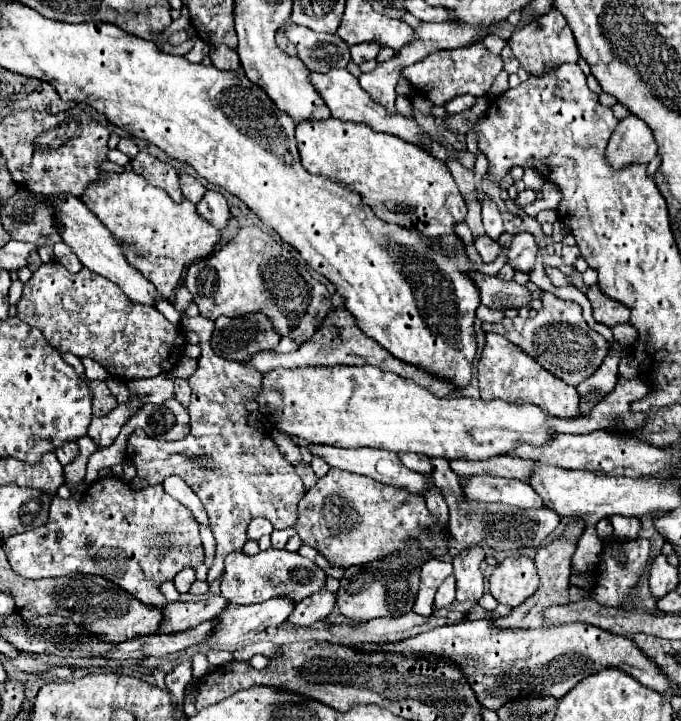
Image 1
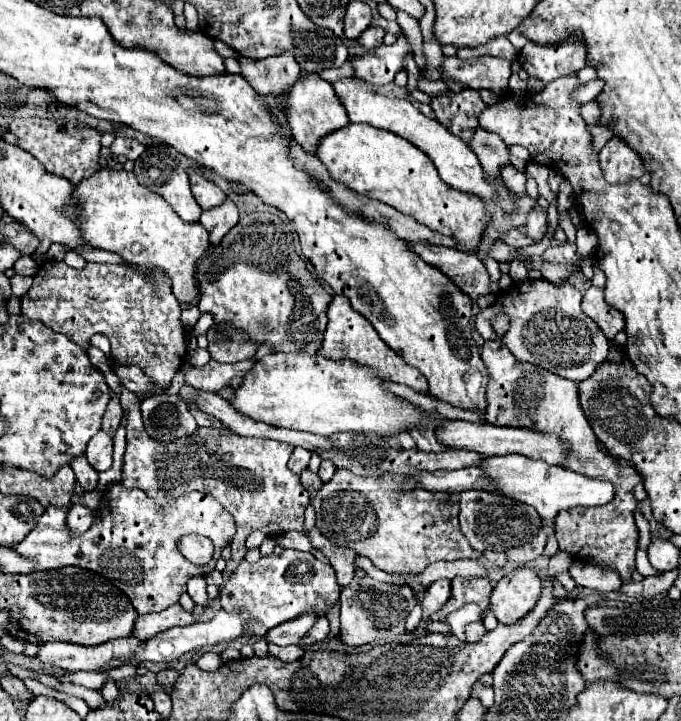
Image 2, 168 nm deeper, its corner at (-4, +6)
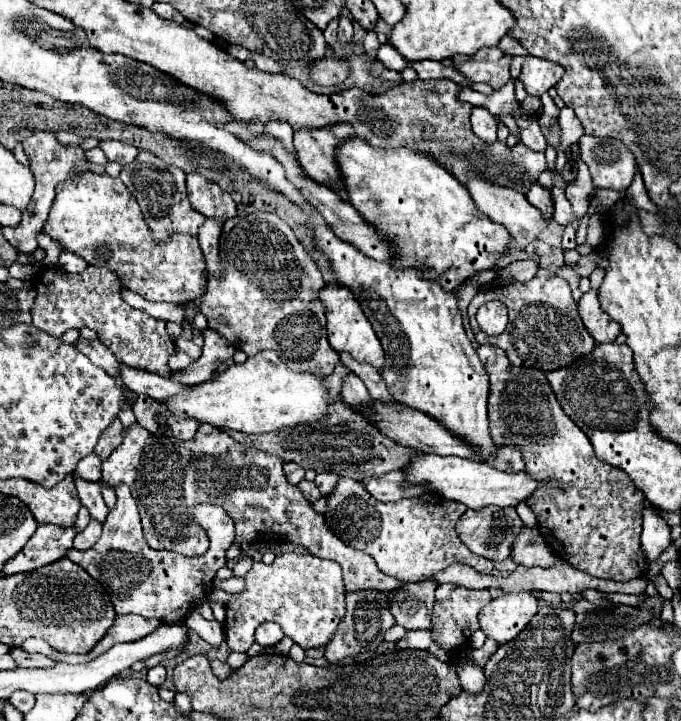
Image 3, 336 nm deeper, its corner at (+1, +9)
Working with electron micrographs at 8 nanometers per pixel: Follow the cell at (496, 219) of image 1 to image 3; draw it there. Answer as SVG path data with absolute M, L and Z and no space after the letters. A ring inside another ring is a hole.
M473 107L471 125L473 125L475 135L479 139L483 139L485 143L495 143L497 141L497 121L485 107Z

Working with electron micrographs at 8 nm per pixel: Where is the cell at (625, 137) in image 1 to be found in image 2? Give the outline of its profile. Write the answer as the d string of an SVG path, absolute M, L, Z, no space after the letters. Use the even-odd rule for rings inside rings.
M612 136L600 150L600 166L610 184L628 182L644 174L642 156L632 146L628 146L626 140L622 142L620 136Z

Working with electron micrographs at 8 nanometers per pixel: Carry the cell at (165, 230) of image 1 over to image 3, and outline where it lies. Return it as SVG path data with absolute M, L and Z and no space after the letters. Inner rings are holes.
M87 171L73 181L59 183L43 233L57 239L63 251L79 255L89 265L109 267L125 283L123 287L147 301L187 305L207 291L205 261L197 237L173 235L169 243L153 243L137 201L119 177Z

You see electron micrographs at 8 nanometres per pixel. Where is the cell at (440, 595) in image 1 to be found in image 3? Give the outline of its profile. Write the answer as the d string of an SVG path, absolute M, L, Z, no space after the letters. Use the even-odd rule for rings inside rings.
M405 583L389 593L389 607L395 623L413 629L431 629L431 611L437 583Z

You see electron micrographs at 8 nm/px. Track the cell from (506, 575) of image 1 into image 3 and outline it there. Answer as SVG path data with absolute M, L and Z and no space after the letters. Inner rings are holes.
M505 593L481 609L479 625L487 637L503 645L527 627L537 609L539 601L531 593Z

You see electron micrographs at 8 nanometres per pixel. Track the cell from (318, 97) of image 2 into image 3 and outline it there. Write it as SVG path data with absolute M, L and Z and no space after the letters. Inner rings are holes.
M349 123L295 131L295 151L303 171L321 185L343 185L335 151L339 143L345 143L351 137L355 137L355 131Z

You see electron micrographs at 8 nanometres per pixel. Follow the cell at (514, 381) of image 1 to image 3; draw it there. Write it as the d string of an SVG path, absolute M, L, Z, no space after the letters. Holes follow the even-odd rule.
M479 345L477 355L481 363L485 365L485 371L489 373L489 381L491 381L489 429L491 429L491 437L495 445L517 447L525 459L525 465L527 465L525 471L529 471L529 477L541 483L545 481L551 483L551 485L541 485L525 501L533 509L539 521L539 533L547 539L551 549L575 569L585 571L597 579L631 581L637 577L647 577L649 561L643 555L641 543L639 543L641 507L645 503L645 495L633 485L633 481L621 469L609 467L607 463L595 457L589 437L565 415L543 371L527 369L527 367L513 367L501 349L491 347L491 345Z

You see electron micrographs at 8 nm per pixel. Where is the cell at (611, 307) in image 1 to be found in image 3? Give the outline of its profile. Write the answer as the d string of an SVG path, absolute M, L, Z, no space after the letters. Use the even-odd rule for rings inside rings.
M591 289L585 293L579 301L579 315L583 325L587 327L589 335L595 339L595 343L611 343L621 333L621 327L617 321L613 321L601 307L597 299L597 291Z

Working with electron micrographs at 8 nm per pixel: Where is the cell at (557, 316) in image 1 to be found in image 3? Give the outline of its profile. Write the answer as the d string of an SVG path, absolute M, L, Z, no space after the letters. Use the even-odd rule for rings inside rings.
M539 269L537 275L527 283L513 283L509 287L495 287L485 293L477 293L475 299L469 303L469 321L475 333L475 341L479 345L489 343L493 347L503 349L511 365L515 367L523 365L541 371L561 369L573 363L573 359L587 355L595 347L593 337L587 333L585 325L581 323L581 317L577 313L577 303L571 297L571 289L567 281L547 269ZM491 299L501 301L509 309L509 325L501 335L483 333L475 321L477 309Z

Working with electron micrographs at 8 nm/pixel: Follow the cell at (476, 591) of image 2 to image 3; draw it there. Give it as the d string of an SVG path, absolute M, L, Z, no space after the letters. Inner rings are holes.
M453 583L439 585L435 593L435 607L433 607L433 629L431 631L409 631L401 641L395 643L395 647L429 651L437 659L449 661L451 657L457 657L459 651L469 645L467 641L471 633L479 629L477 615L489 601L491 601L491 593L487 589L465 589Z

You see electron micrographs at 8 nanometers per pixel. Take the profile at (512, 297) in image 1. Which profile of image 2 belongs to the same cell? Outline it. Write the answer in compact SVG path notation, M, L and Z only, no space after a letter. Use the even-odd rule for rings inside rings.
M416 242L412 244L418 256L422 256L424 262L434 264L442 272L446 272L448 278L454 280L462 292L466 292L470 298L478 300L480 296L490 294L490 274L486 272L486 266L478 260L478 256L456 250L456 248L444 248L434 246L428 242Z

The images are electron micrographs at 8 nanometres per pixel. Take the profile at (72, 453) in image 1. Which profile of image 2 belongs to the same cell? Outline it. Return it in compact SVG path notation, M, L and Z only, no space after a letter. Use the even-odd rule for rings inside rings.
M80 454L78 458L74 458L70 462L74 474L76 474L76 480L80 482L80 486L84 488L84 492L92 492L98 488L98 472L90 466L90 462L86 460L84 454Z

